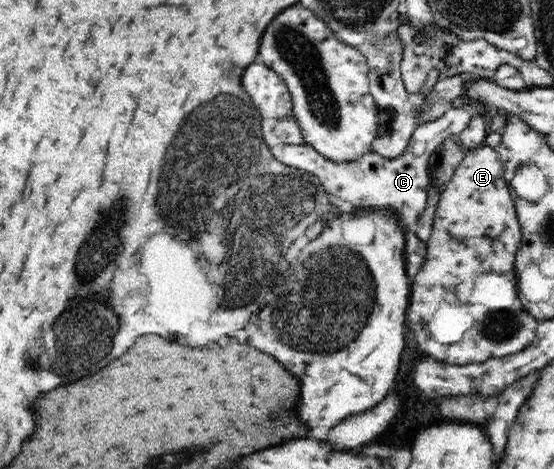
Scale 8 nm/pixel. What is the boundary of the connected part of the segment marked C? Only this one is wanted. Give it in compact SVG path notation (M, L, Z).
M467 99L459 101L459 104L447 109L440 119L419 125L412 133L406 151L402 155L398 155L396 159L384 159L381 155L368 151L356 161L334 163L322 157L313 147L306 144L282 143L271 147L271 151L275 158L280 160L280 163L316 176L328 194L338 196L341 200L350 202L357 208L392 208L394 212L398 212L398 220L406 226L406 231L414 231L416 221L426 207L431 173L427 169L427 165L431 153L440 148L447 137L458 136L468 127L469 122L475 116L482 113L483 108L480 105L475 105Z

